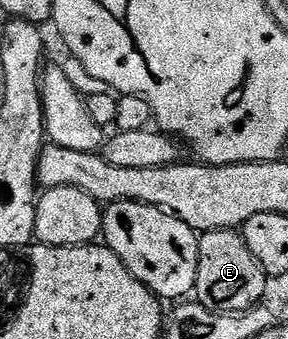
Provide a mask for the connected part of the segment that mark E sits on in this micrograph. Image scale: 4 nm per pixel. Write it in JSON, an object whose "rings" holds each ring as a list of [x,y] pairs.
{"rings":[[[240,230],[207,231],[198,238],[196,302],[224,315],[246,311],[258,306],[265,298],[267,276],[263,265],[255,261],[255,253],[247,249],[247,241]]]}

